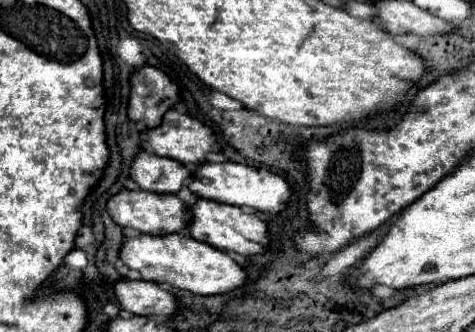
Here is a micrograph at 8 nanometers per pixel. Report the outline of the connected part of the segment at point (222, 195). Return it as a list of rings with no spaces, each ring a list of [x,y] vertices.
[[[229,161],[197,165],[197,169],[193,171],[189,189],[193,195],[203,197],[203,199],[229,203],[229,205],[237,205],[237,207],[247,205],[247,207],[253,207],[263,213],[279,213],[291,195],[291,189],[283,177],[269,173],[265,169],[255,169],[255,167],[247,167],[241,163],[229,163]]]

